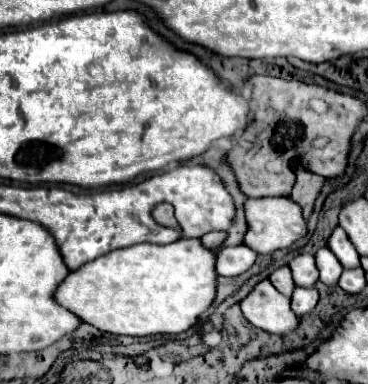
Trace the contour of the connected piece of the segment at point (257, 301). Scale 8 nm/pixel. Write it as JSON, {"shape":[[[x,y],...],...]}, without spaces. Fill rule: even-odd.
{"shape":[[[268,279],[260,281],[252,293],[240,301],[244,317],[258,329],[286,335],[292,333],[300,319],[290,309],[290,299],[284,297]]]}

